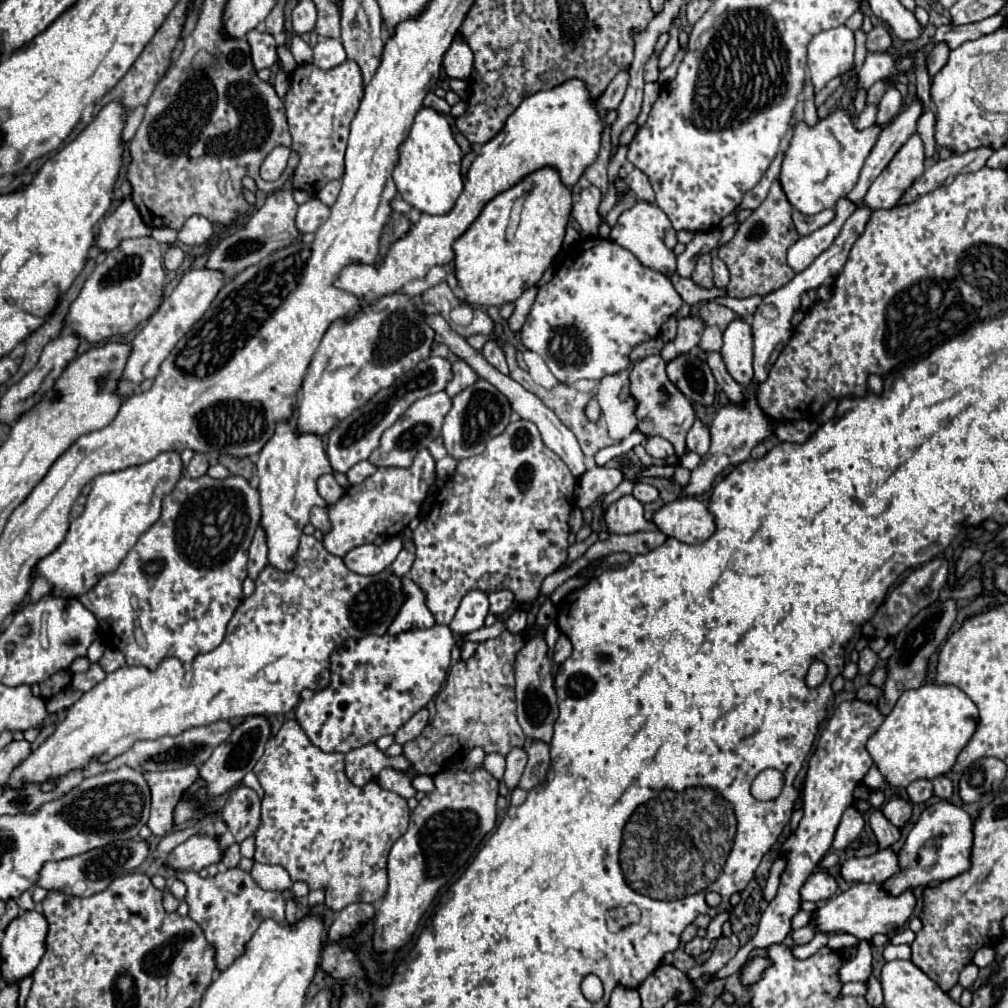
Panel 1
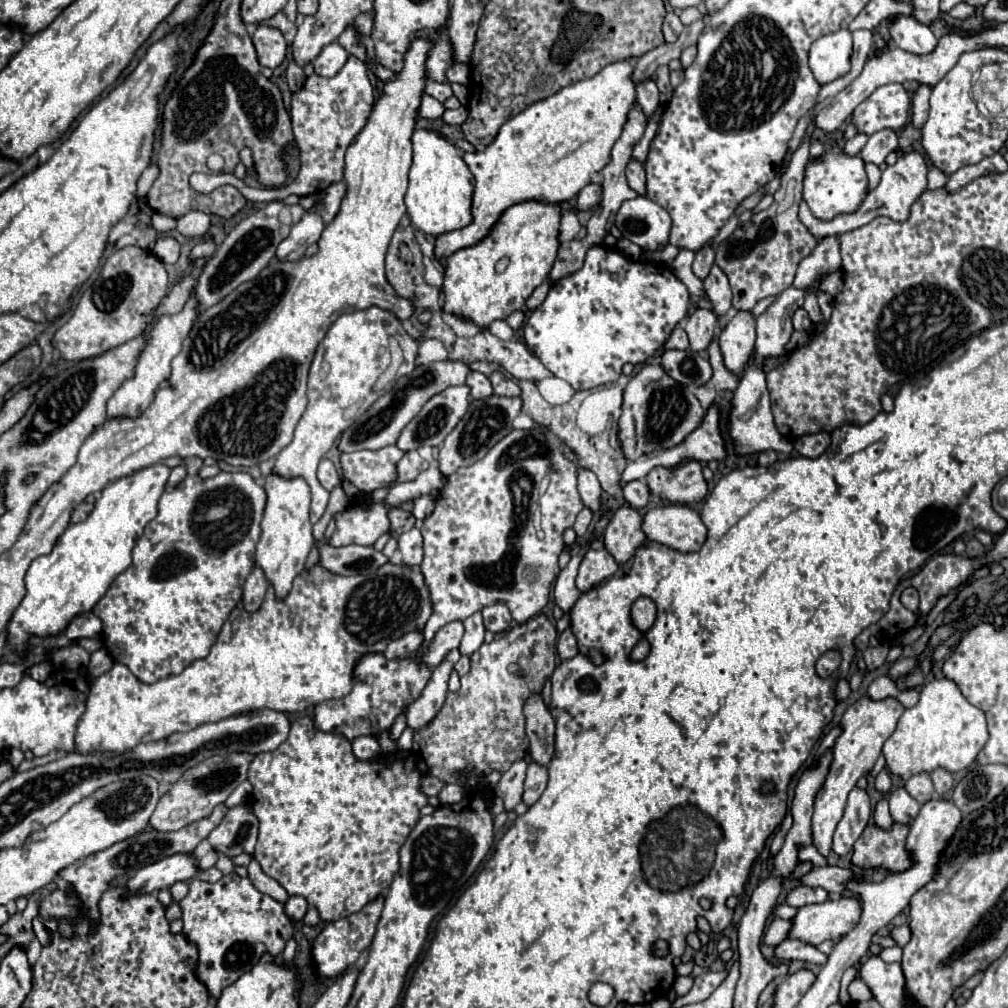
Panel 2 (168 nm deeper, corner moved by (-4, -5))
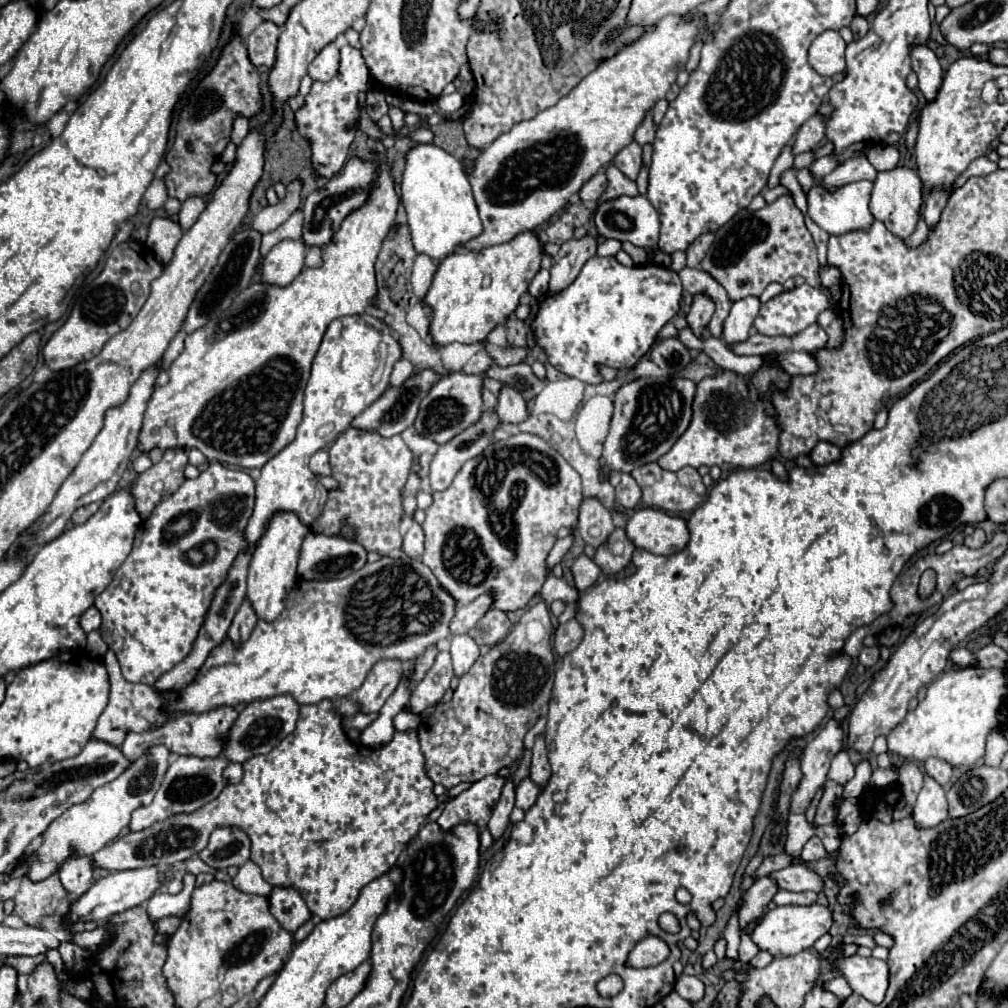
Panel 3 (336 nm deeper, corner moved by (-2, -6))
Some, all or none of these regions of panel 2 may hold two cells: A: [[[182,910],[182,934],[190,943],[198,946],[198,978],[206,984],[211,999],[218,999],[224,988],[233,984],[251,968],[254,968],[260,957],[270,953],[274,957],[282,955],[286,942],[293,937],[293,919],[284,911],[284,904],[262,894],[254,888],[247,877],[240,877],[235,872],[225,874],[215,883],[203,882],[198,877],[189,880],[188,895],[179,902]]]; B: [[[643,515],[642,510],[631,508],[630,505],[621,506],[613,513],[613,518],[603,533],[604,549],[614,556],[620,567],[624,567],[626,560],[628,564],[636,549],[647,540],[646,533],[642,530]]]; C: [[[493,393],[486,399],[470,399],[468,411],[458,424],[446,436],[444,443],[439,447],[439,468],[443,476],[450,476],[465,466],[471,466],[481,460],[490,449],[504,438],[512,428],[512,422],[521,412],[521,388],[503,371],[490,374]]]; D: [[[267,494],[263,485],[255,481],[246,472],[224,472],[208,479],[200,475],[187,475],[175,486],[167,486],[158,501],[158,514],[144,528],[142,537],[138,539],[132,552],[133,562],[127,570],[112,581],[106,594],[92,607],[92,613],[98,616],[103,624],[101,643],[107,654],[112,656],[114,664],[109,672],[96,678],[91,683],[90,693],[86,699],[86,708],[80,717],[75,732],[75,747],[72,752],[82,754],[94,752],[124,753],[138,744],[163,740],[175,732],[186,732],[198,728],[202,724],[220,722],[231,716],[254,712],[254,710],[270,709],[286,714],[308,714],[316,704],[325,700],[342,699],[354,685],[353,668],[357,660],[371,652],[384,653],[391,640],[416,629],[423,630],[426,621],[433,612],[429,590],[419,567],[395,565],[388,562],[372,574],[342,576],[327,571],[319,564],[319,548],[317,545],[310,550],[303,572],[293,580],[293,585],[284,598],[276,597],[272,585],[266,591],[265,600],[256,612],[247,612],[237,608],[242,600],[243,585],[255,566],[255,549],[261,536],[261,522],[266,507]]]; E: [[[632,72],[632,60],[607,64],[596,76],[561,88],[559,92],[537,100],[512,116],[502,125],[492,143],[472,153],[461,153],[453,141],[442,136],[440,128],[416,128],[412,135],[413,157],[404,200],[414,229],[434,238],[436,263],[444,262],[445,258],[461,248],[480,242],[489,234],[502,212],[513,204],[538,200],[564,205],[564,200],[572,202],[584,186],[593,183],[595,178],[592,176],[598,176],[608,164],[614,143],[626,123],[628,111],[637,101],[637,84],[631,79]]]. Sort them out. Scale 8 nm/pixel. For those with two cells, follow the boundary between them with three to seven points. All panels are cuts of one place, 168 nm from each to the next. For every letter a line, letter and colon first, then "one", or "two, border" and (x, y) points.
A: one
B: one
C: two, border (492, 393), (498, 395), (518, 395), (520, 397)
D: two, border (236, 608), (221, 625), (209, 652), (176, 674), (146, 683), (123, 663), (114, 663)
E: two, border (463, 153), (463, 161), (473, 176), (471, 220), (463, 227), (444, 231), (433, 237)

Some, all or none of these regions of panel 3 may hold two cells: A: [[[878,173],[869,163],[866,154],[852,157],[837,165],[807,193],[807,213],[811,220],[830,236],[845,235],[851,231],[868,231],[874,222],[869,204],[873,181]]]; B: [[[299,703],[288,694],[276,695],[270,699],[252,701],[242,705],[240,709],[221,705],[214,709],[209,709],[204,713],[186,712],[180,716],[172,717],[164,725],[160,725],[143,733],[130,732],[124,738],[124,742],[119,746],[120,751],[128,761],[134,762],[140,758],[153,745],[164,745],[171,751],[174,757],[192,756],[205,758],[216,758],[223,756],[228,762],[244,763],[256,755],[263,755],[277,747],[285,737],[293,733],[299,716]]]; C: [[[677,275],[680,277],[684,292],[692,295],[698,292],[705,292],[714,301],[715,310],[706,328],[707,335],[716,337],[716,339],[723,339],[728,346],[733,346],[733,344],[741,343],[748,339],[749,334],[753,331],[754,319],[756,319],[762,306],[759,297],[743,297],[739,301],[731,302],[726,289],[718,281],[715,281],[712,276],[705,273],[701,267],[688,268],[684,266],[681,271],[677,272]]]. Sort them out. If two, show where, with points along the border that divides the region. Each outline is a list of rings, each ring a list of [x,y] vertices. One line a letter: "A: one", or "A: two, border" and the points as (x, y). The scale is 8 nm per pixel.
A: two, border (872, 182), (866, 179), (856, 180), (832, 190), (826, 189), (819, 183)
B: two, border (239, 709), (235, 720), (228, 729), (227, 739), (223, 743), (223, 755)
C: two, border (731, 302), (729, 312), (723, 321), (722, 338)

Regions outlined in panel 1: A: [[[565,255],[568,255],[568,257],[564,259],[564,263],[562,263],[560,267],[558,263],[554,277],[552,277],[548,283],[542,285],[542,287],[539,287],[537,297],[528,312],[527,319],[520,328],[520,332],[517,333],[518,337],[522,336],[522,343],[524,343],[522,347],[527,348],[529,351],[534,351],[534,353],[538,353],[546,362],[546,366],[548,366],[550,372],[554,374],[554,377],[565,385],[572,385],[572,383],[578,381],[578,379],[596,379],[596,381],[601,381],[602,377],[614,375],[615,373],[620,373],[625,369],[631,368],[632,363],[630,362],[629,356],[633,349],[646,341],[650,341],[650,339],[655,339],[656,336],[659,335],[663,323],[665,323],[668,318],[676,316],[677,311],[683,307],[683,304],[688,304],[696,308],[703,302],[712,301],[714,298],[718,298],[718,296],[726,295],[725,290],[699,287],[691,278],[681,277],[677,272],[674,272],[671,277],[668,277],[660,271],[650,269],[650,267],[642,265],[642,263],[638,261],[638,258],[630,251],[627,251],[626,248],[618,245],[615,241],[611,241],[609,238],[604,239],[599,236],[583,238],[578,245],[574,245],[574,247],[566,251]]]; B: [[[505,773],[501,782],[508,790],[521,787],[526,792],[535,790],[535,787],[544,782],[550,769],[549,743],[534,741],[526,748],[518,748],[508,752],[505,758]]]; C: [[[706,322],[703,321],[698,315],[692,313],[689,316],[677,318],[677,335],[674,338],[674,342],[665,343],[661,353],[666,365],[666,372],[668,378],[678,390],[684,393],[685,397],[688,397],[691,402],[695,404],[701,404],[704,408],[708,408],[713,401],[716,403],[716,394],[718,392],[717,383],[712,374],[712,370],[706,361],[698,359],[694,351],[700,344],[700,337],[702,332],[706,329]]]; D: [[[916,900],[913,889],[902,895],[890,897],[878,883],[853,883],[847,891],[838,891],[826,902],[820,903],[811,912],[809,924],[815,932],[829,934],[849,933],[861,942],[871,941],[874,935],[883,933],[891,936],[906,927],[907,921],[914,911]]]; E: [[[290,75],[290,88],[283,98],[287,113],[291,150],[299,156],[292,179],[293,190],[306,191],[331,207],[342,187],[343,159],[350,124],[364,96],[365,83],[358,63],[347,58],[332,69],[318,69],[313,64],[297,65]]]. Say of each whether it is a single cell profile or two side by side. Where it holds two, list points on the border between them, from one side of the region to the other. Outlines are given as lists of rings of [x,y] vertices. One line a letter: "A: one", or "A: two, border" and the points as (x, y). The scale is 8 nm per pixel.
A: two, border (669, 277), (673, 288), (685, 303)
B: two, border (525, 748), (527, 761), (517, 786)
C: two, border (693, 352), (689, 351), (678, 354), (666, 361)
D: one
E: two, border (340, 180), (330, 180), (316, 196)

